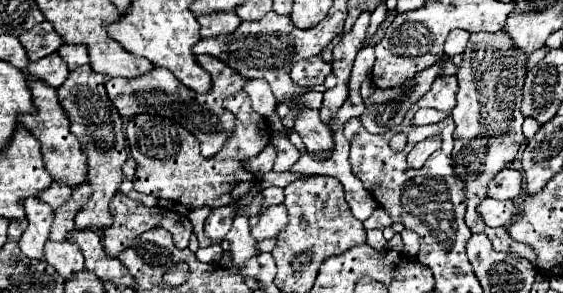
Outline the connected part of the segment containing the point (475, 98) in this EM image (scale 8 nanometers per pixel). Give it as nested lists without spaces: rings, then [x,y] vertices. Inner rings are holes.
[[[506,31],[496,33],[474,33],[468,39],[464,51],[464,61],[458,71],[458,103],[452,111],[456,131],[454,131],[454,151],[452,159],[466,185],[468,211],[466,225],[472,233],[484,231],[484,221],[478,217],[476,203],[486,199],[486,185],[490,177],[510,165],[524,141],[522,135],[522,85],[526,79],[528,55],[518,51],[514,41]]]

